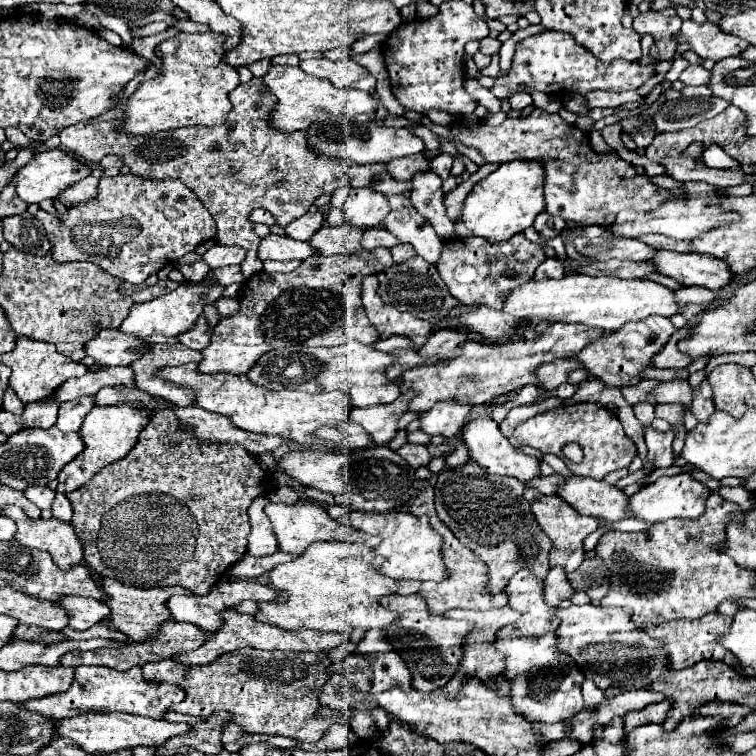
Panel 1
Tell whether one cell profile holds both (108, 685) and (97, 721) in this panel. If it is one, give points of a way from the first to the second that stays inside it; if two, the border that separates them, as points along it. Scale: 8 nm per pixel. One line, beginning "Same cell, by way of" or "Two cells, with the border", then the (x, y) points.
Two cells, with the border (55, 720), (75, 717), (77, 714), (87, 712), (122, 712), (137, 716), (148, 716), (155, 720), (163, 719)

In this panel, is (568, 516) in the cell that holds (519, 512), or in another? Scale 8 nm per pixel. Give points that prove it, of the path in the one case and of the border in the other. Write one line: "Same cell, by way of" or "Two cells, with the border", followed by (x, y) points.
Two cells, with the border (526, 488), (524, 497), (530, 504), (534, 521), (537, 522), (539, 528), (547, 534), (552, 542), (549, 554), (550, 567)

